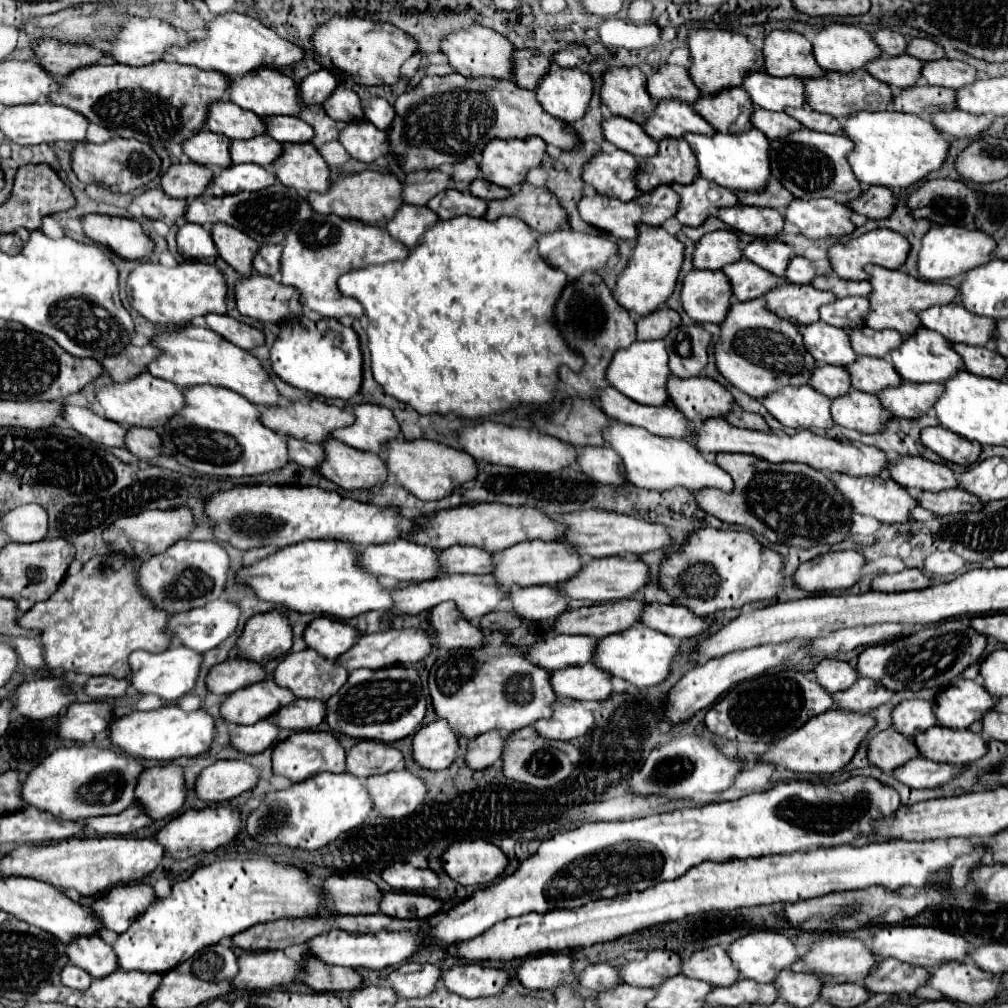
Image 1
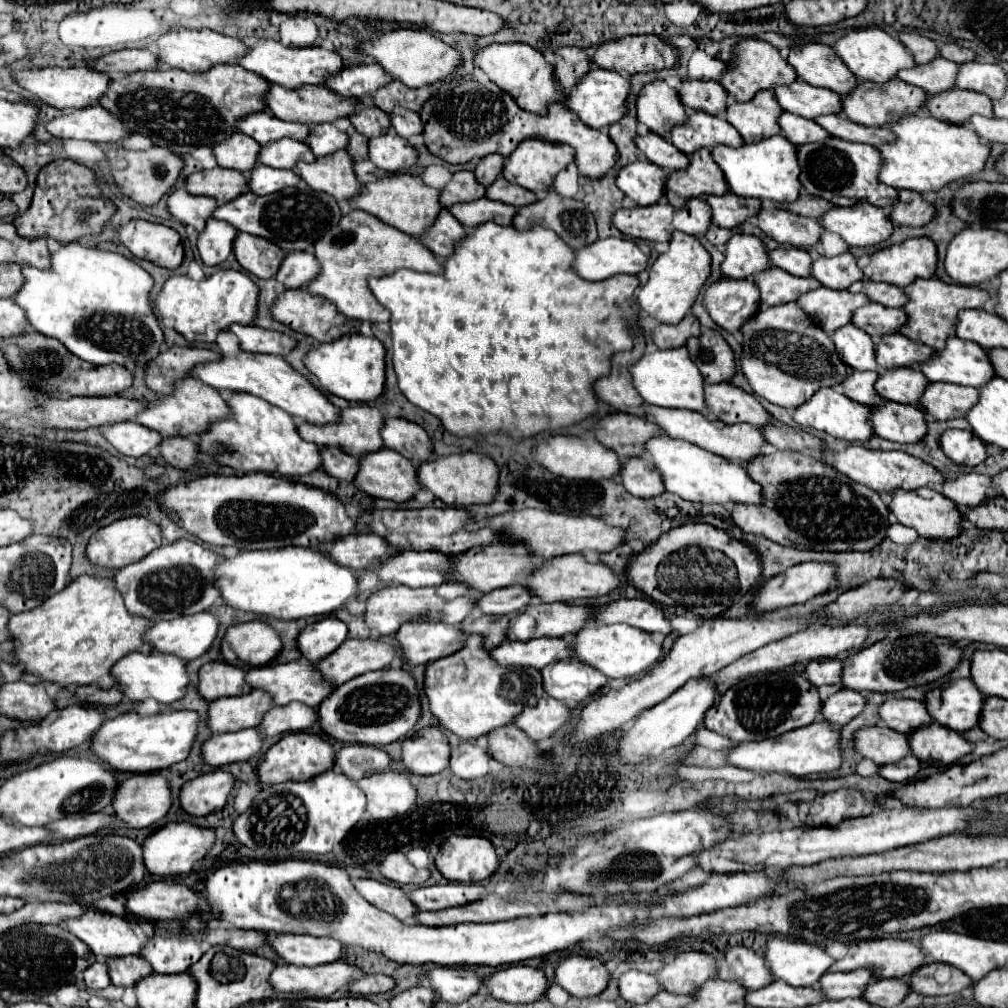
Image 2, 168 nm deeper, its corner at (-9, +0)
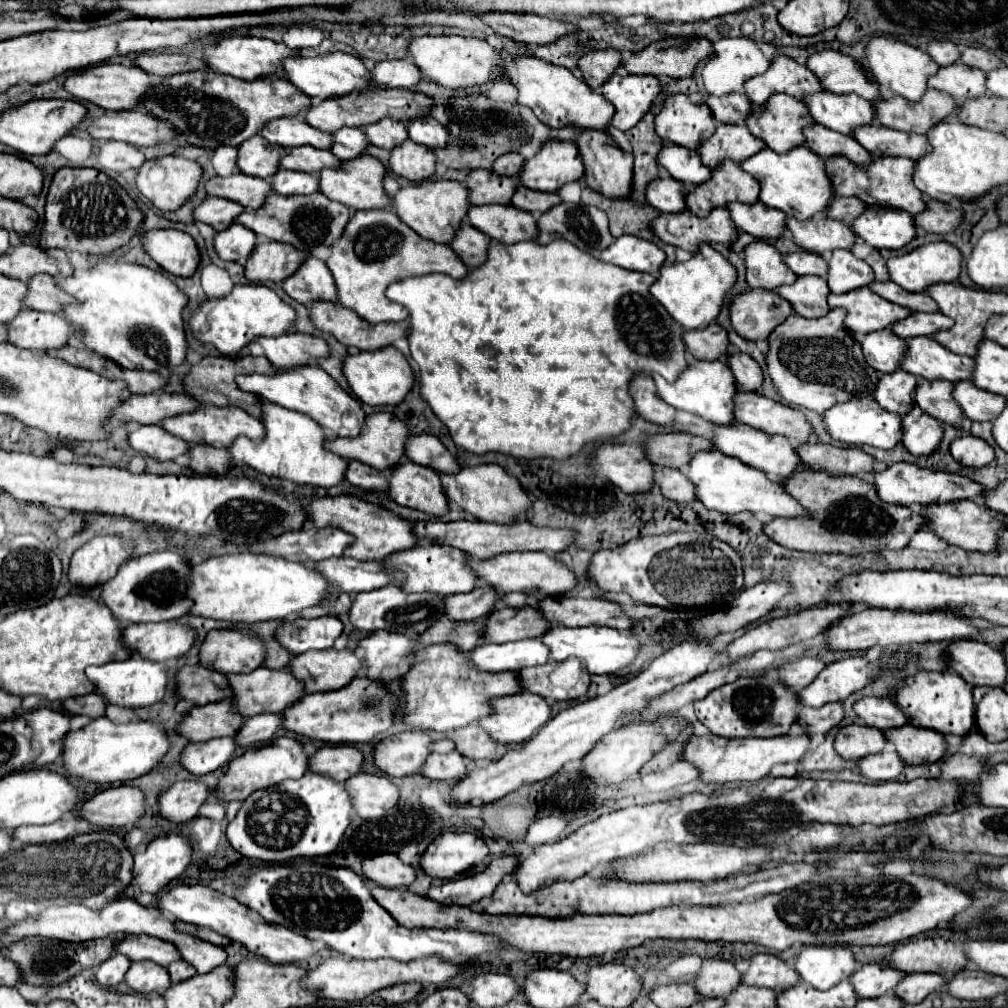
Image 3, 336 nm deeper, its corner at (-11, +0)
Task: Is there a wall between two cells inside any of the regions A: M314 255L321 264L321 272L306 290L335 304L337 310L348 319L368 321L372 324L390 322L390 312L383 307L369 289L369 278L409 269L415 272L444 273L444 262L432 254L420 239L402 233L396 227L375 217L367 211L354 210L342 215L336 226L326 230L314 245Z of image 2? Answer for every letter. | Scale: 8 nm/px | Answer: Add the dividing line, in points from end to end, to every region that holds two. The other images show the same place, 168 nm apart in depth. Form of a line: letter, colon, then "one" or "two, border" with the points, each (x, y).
A: one

